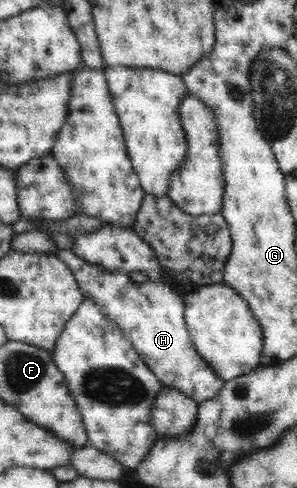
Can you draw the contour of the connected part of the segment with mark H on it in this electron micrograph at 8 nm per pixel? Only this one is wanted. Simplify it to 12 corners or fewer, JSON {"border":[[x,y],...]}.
{"border":[[55,255],[165,387],[195,402],[224,380],[170,284]]}

